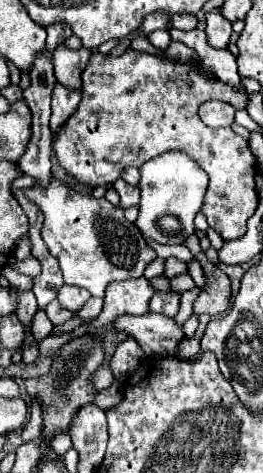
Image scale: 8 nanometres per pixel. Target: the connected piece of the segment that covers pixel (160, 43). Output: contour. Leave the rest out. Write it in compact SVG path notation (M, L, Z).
M156 30L148 36L148 40L150 40L150 44L154 44L154 48L164 50L170 44L170 34L166 30Z

